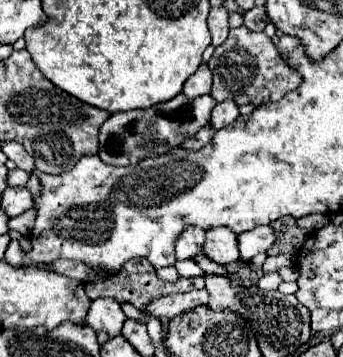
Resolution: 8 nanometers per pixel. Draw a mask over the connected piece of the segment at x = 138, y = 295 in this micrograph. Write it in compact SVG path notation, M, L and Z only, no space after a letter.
M146 259L128 261L118 275L108 277L104 281L86 283L86 295L90 299L96 297L112 297L118 303L128 301L136 309L144 309L152 299L168 295L172 291L180 291L170 283L164 283L156 277L156 269Z

